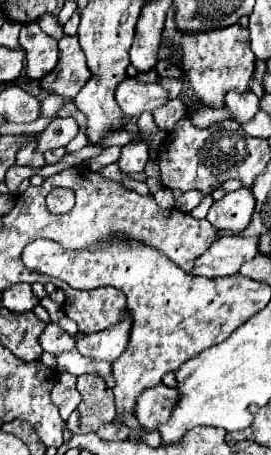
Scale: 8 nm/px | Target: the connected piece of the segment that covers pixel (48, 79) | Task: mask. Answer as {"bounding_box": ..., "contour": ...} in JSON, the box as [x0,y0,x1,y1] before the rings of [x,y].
{"bounding_box":[41,35,89,97],"contour":[[[65,35],[61,41],[61,65],[41,79],[41,85],[57,95],[75,97],[89,79],[89,67],[77,35]]]}

